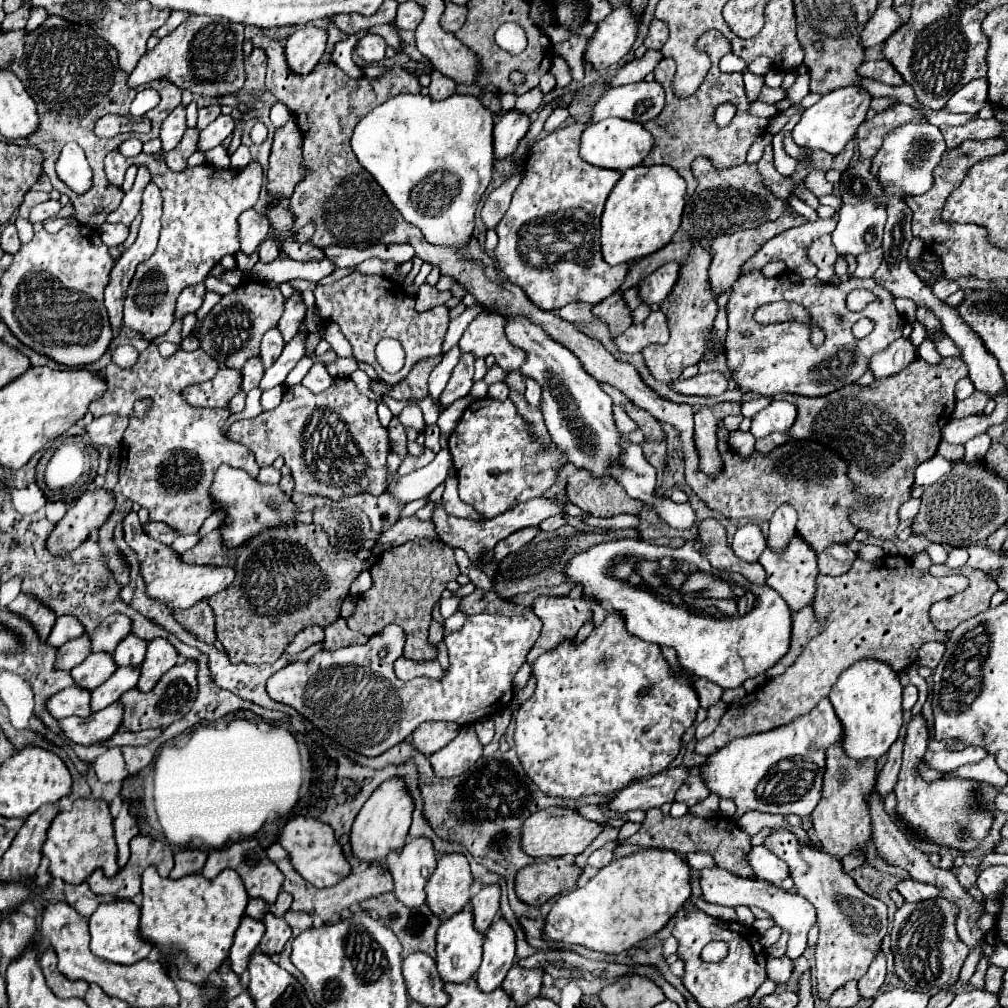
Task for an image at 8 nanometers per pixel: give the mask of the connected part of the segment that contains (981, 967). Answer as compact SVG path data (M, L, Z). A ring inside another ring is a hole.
M982 956L974 973L974 977L970 979L970 983L974 985L977 989L984 989L985 986L985 975L988 968L988 960L986 957Z

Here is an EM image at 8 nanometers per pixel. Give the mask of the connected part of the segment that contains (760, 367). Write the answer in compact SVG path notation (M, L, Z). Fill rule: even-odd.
M748 271L744 275L740 275L736 279L736 283L732 285L732 293L730 299L726 303L726 313L728 313L728 337L726 337L726 363L728 369L732 373L732 379L736 381L738 389L748 393L758 393L758 395L776 395L776 393L794 393L794 395L804 395L804 397L822 397L828 395L832 391L838 391L844 385L854 383L866 369L868 369L868 359L884 349L886 345L890 345L892 341L896 341L898 337L902 337L902 329L906 325L906 319L902 315L898 315L894 301L892 301L892 293L888 289L884 289L882 285L878 285L874 279L856 279L852 277L846 283L840 285L832 285L832 283L824 283L820 279L802 279L794 273L782 273L778 277L764 277L762 271ZM854 289L872 289L872 293L876 295L876 301L872 301L864 311L860 313L852 313L846 309L846 295ZM770 301L796 301L800 303L808 313L812 323L816 323L824 333L826 333L826 341L822 347L814 347L808 335L808 325L804 323L796 323L796 321L784 321L784 323L774 323L774 325L760 325L754 321L754 311ZM868 317L874 321L874 331L864 339L858 341L852 337L850 329L852 325L862 319Z

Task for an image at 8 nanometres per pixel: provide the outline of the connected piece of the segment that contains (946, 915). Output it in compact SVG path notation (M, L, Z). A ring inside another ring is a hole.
M934 897L934 899L926 899L920 903L904 903L896 915L894 915L894 925L890 931L892 937L892 953L894 953L894 965L896 965L896 975L910 985L916 991L930 991L930 989L944 989L950 987L958 981L962 963L968 957L968 947L958 939L956 935L956 921L958 915L958 907L952 901L946 901L944 897Z

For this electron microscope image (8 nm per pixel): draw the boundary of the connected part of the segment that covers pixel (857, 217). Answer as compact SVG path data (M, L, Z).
M862 201L858 205L842 205L838 211L838 227L832 241L842 255L860 255L882 245L882 231L886 223L888 201Z

